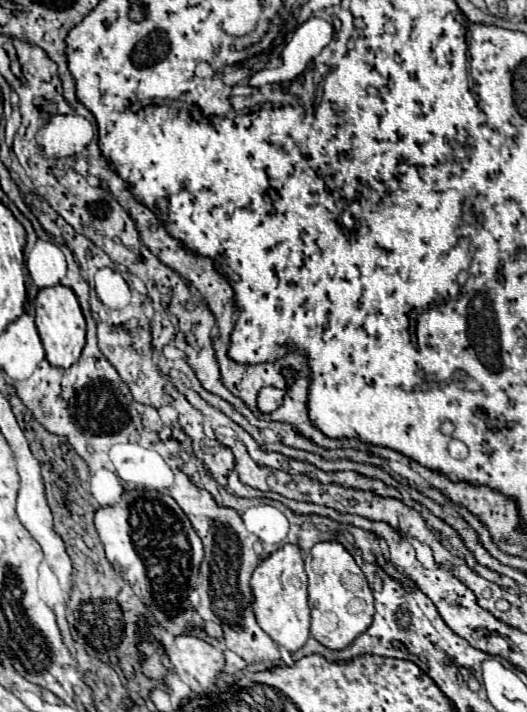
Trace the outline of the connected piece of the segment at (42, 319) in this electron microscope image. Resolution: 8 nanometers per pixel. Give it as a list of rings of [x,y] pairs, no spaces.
[[[62,284],[42,288],[36,296],[36,328],[42,340],[42,346],[46,346],[46,360],[50,366],[58,368],[70,368],[78,358],[84,348],[84,336],[86,336],[86,322],[78,304],[78,298],[74,292]]]

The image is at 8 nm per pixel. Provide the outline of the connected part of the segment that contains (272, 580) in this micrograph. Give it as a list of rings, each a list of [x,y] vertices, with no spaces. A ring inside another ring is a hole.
[[[286,544],[254,570],[254,614],[260,628],[290,654],[298,652],[310,638],[310,608],[306,600],[306,572],[302,568],[302,552],[294,544]]]

